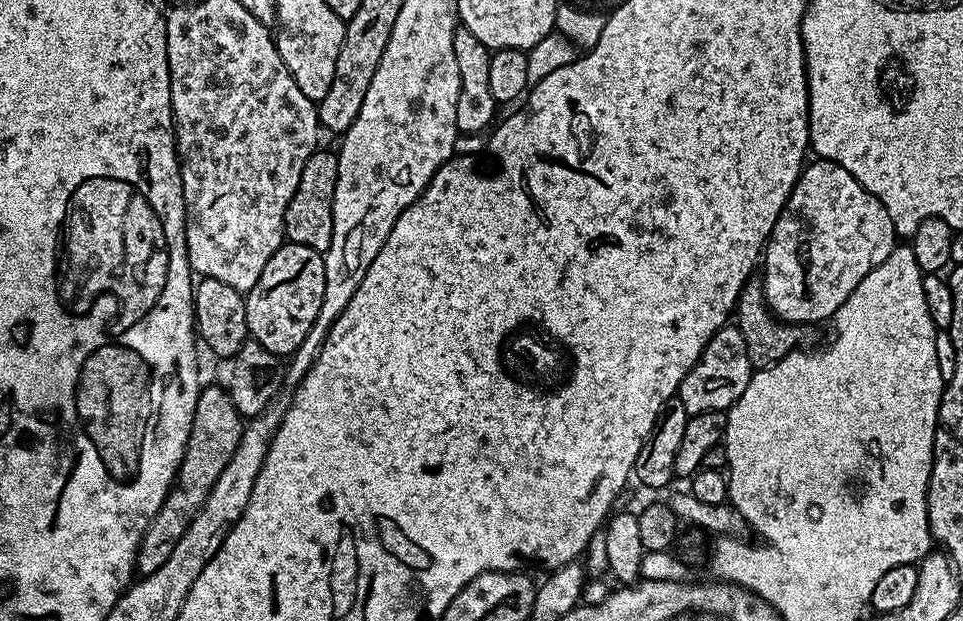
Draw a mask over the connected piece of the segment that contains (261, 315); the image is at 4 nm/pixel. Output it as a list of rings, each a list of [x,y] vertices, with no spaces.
[[[291,242],[280,245],[280,249],[266,262],[262,278],[245,295],[248,335],[266,350],[281,358],[291,357],[302,346],[318,310],[322,310],[322,294],[326,290],[324,257],[310,246],[298,246]]]

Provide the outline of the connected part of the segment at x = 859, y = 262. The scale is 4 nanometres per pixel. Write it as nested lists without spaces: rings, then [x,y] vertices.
[[[816,158],[813,164],[808,162],[801,167],[794,190],[782,214],[778,214],[778,222],[774,222],[774,230],[765,243],[762,253],[762,299],[773,317],[786,324],[805,326],[816,324],[819,320],[831,321],[846,298],[854,294],[858,282],[862,282],[874,266],[882,266],[882,262],[886,262],[897,247],[894,222],[890,222],[890,214],[886,214],[886,206],[865,190],[850,170],[834,160]]]

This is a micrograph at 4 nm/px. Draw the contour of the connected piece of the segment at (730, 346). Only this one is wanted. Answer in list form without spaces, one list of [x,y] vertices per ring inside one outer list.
[[[729,322],[712,335],[698,362],[694,362],[686,378],[682,378],[678,399],[682,406],[686,406],[689,416],[707,412],[727,413],[732,403],[742,398],[742,390],[746,390],[753,371],[754,361],[748,353],[746,338],[735,323]]]

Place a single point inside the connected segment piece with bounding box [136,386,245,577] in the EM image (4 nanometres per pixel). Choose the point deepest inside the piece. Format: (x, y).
(217, 427)

